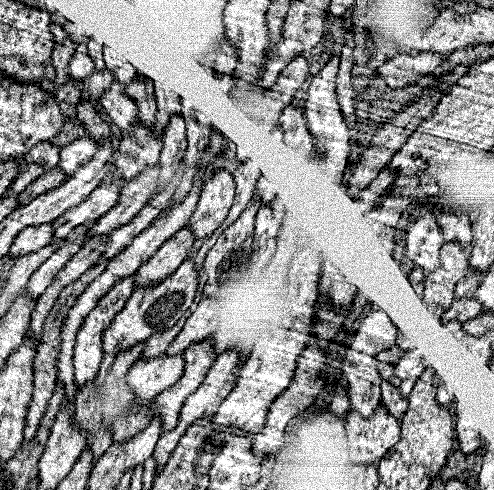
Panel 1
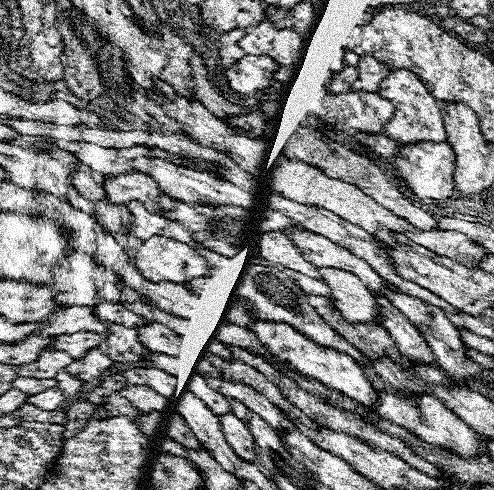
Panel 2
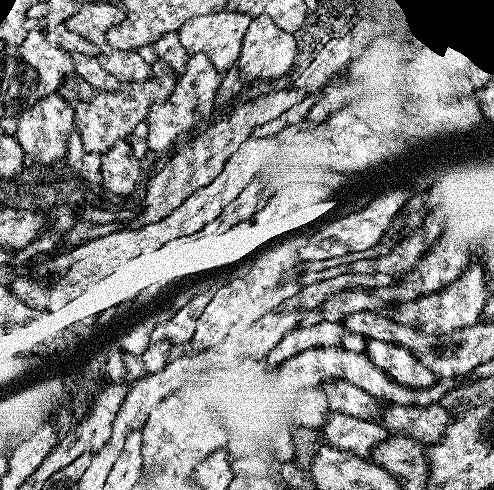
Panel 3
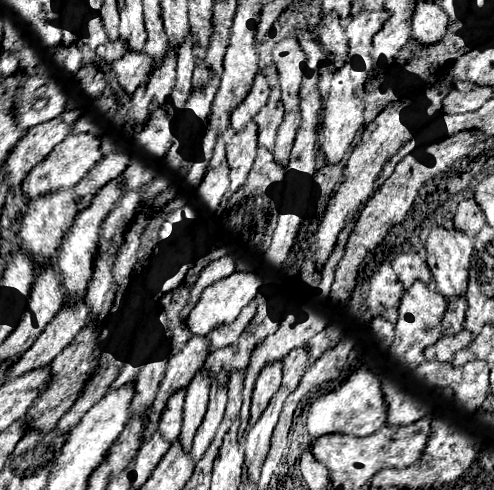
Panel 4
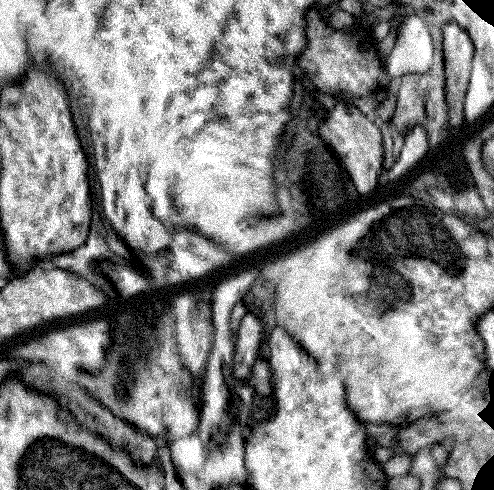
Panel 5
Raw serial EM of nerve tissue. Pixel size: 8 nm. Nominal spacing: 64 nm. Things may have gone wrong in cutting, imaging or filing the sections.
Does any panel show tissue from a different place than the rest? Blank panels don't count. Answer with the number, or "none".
5

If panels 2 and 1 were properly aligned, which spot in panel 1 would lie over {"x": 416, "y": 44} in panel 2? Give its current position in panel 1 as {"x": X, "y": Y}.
{"x": 419, "y": 449}

